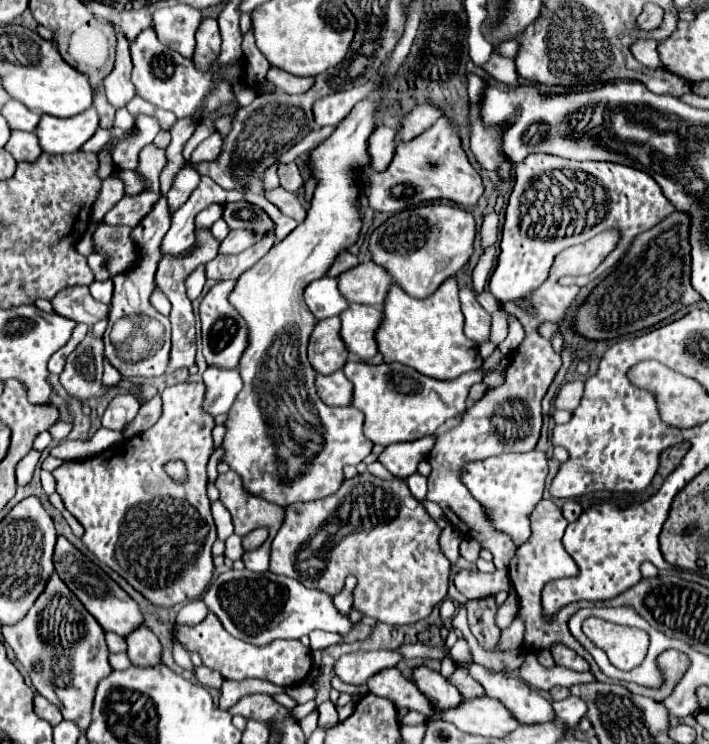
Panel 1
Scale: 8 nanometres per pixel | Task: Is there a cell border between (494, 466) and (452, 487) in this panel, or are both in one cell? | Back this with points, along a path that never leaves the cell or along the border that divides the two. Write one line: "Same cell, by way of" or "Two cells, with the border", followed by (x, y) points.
Two cells, with the border (494, 523), (482, 503), (474, 499), (468, 488), (462, 483), (462, 467), (467, 462), (485, 460), (505, 452), (528, 452), (535, 450)

